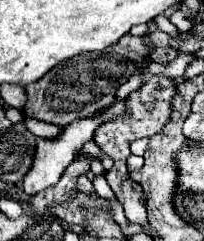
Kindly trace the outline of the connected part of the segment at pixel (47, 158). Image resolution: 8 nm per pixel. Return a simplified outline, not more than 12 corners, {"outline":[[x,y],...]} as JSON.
{"outline":[[114,103],[96,119],[78,119],[58,139],[38,139],[24,193],[56,185],[76,151],[104,121],[124,115]]}

